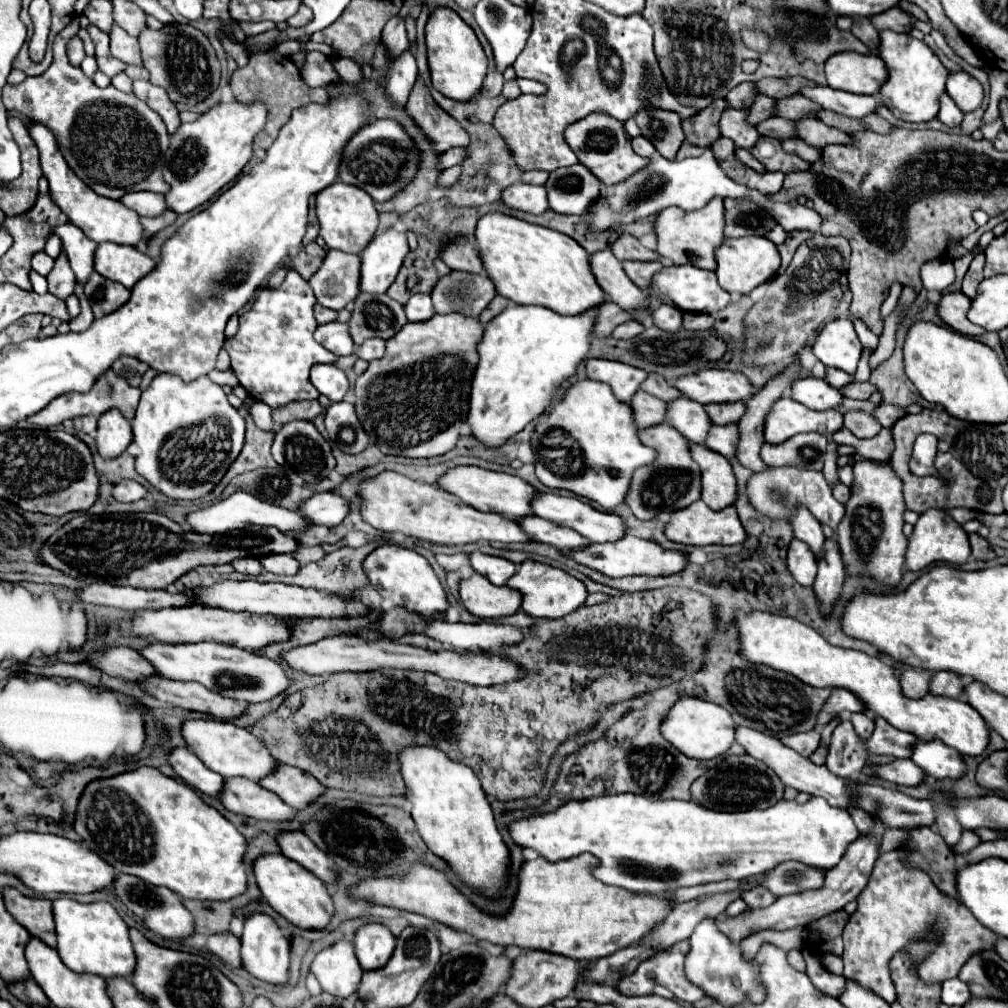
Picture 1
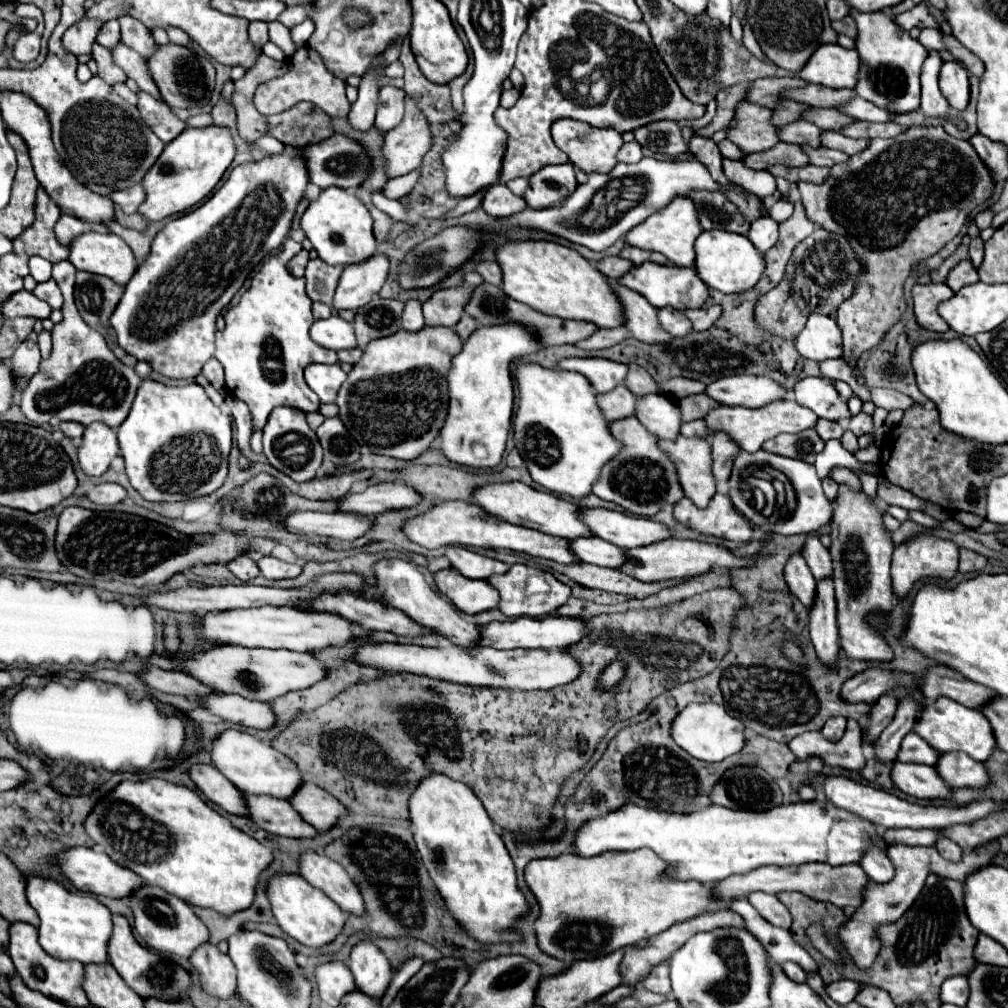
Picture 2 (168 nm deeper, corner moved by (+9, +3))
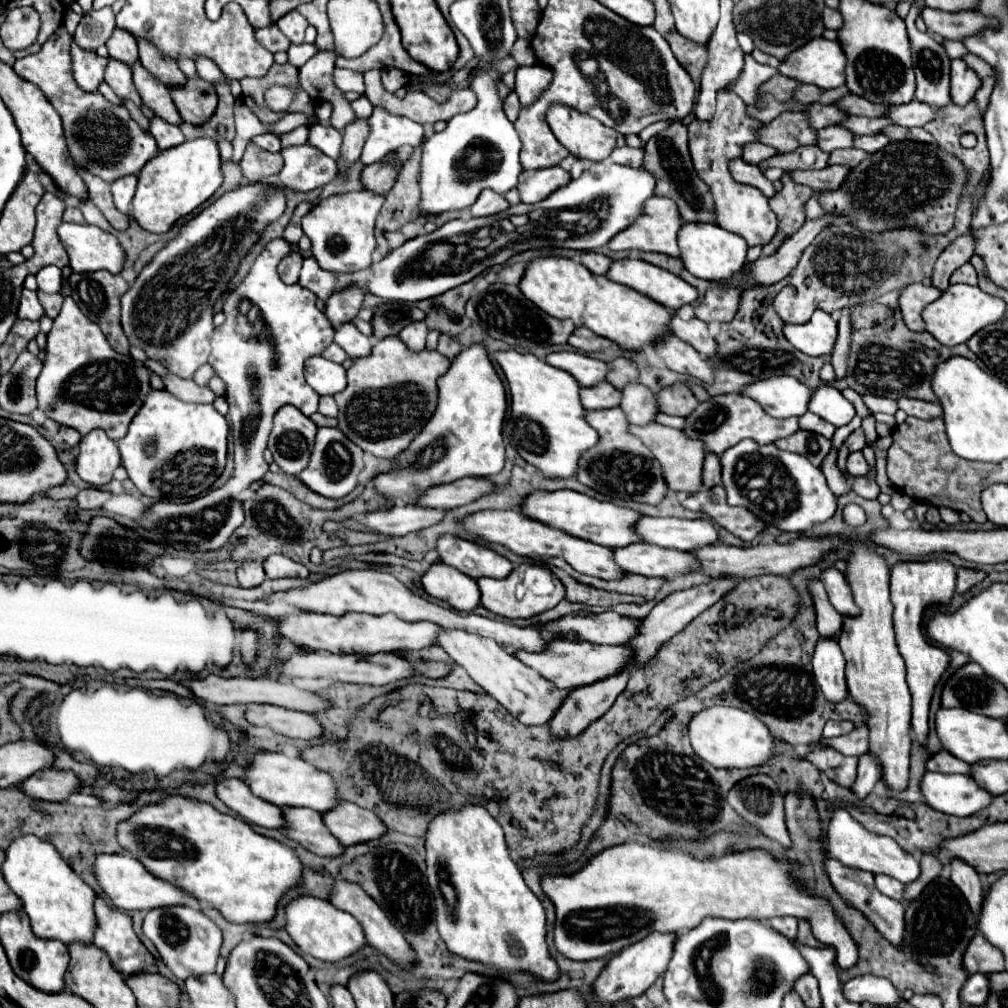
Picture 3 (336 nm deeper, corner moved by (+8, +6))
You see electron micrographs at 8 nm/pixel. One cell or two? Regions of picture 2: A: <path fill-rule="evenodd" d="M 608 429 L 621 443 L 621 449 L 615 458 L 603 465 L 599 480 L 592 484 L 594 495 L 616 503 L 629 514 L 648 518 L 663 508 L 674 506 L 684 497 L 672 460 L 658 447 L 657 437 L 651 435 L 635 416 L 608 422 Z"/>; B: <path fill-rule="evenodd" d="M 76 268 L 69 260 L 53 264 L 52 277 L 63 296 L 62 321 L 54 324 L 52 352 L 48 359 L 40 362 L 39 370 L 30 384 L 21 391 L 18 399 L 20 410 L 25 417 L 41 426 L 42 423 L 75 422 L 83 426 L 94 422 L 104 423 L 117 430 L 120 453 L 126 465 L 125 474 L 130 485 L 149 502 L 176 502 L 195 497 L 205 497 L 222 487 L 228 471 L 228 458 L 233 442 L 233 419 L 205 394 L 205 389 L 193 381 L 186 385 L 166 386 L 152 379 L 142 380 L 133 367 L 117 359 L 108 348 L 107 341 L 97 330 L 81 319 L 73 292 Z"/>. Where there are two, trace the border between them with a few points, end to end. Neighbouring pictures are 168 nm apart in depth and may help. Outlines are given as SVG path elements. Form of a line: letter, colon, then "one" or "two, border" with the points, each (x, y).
A: one
B: two, border (143, 380), (135, 392), (129, 413), (116, 429)

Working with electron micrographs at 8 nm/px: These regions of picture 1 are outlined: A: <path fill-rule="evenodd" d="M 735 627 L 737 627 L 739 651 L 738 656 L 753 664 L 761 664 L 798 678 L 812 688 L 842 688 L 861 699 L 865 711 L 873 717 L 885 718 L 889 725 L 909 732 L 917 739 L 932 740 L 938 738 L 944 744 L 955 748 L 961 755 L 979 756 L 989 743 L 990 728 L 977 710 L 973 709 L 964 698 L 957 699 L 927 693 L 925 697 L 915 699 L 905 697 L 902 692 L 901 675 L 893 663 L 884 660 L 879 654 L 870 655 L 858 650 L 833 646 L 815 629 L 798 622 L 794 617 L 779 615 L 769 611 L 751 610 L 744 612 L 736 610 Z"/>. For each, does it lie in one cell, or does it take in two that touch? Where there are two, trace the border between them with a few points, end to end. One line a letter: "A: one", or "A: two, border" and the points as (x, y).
A: one

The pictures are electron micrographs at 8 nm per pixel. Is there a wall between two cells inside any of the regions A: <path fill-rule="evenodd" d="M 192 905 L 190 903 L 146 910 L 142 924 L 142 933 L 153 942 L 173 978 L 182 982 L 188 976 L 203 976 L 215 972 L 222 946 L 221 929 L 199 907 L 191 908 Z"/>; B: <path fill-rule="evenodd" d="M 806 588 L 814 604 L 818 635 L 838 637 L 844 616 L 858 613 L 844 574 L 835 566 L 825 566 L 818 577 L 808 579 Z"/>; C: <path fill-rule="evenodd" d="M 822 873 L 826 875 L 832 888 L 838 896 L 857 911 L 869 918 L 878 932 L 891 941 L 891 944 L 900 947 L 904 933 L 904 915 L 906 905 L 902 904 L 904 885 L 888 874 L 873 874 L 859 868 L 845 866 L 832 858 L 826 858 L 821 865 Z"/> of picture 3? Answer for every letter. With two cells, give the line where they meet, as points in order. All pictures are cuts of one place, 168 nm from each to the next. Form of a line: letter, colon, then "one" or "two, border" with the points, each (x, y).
A: one
B: two, border (818, 577), (829, 602), (843, 617)
C: two, border (874, 875), (873, 881), (880, 891), (901, 901)

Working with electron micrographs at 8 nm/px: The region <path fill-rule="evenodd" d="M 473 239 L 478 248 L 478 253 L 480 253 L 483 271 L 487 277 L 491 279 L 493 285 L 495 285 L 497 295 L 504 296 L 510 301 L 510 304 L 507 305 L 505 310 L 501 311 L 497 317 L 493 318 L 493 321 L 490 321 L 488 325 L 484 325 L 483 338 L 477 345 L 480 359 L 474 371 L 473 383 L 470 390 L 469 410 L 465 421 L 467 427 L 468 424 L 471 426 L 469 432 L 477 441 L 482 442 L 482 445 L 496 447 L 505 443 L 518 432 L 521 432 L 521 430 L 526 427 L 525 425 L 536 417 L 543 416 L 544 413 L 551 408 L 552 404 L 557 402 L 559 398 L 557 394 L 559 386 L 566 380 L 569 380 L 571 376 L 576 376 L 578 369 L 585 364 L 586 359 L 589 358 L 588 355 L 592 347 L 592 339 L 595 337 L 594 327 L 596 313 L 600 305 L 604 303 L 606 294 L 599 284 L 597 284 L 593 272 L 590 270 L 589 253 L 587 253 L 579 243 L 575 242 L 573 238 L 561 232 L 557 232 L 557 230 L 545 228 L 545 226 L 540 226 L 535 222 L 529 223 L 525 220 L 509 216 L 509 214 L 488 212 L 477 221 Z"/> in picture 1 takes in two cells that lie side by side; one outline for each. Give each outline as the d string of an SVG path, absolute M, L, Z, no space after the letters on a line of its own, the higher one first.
M488 212L483 215L479 221L477 221L473 239L478 248L478 253L480 253L484 273L489 279L491 279L493 285L495 285L497 295L504 296L509 299L509 301L513 301L517 304L545 306L545 308L554 310L554 312L570 316L581 314L586 310L596 308L597 305L602 305L604 303L604 297L606 297L606 294L603 292L599 284L597 284L593 272L590 270L589 253L587 253L587 251L570 236L557 232L557 230L553 230L551 228L545 228L545 226L540 226L535 222L529 223L525 220L514 218L513 216L509 216L509 214L503 214L501 212Z
M510 301L505 310L484 325L483 338L477 345L480 359L474 371L465 421L477 441L489 447L502 445L557 402L559 386L576 376L589 358L599 308L597 305L570 316L545 306Z

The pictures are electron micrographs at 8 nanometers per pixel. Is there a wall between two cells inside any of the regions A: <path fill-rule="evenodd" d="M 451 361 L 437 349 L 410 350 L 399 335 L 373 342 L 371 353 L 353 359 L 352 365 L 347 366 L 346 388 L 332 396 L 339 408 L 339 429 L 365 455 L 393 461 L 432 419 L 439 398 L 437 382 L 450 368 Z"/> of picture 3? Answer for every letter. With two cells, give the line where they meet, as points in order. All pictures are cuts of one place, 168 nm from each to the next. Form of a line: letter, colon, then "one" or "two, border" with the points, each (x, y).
A: one

